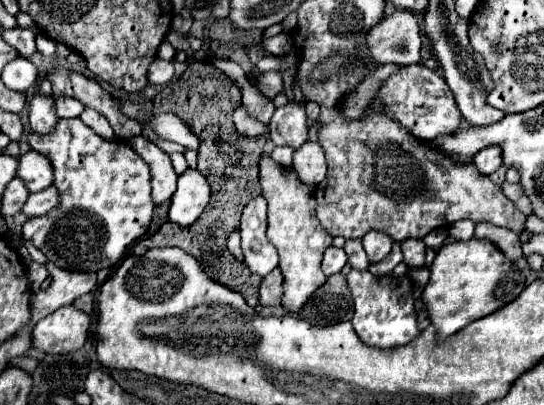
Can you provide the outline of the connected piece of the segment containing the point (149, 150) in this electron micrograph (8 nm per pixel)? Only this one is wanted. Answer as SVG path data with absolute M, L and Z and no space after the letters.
M140 137L130 139L130 145L136 149L136 153L150 165L152 169L152 197L156 205L162 205L168 201L176 191L176 171L170 163L168 153L164 153L160 147L156 147L152 141Z

